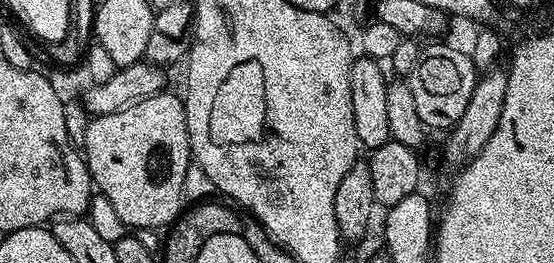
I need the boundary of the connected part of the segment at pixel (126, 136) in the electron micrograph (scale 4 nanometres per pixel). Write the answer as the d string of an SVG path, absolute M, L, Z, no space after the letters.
M168 93L155 94L118 112L95 115L82 143L93 187L104 193L117 220L133 231L171 227L186 202L184 181L192 162L186 112L183 101Z

